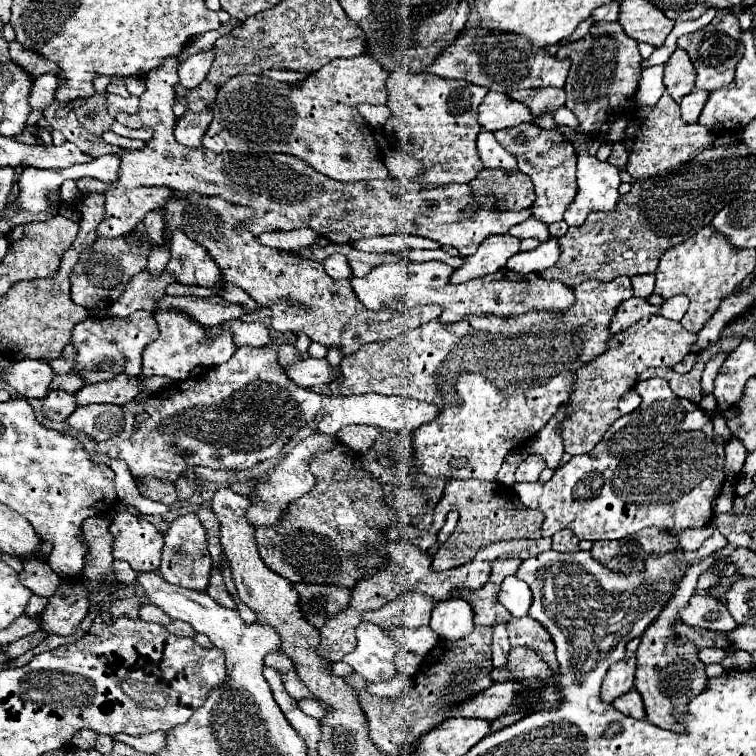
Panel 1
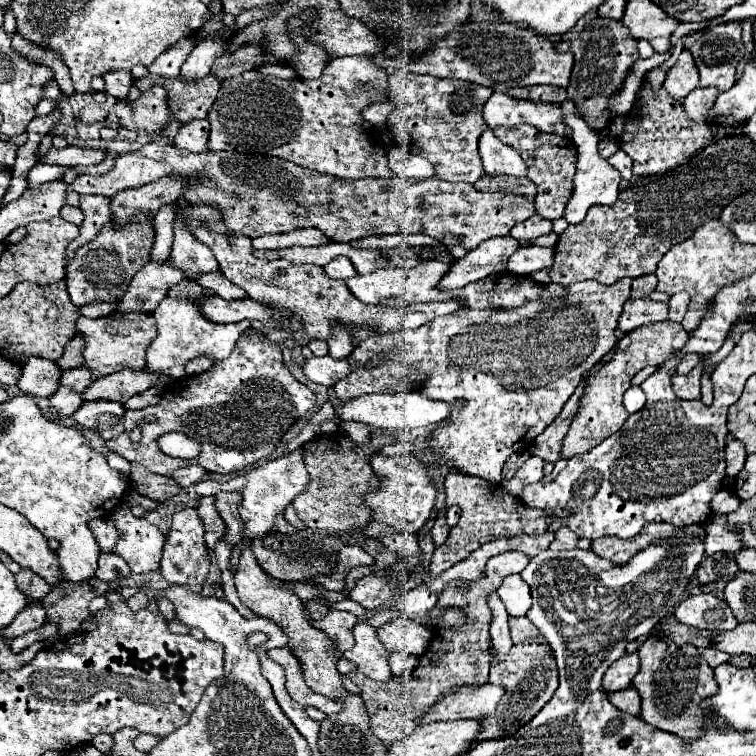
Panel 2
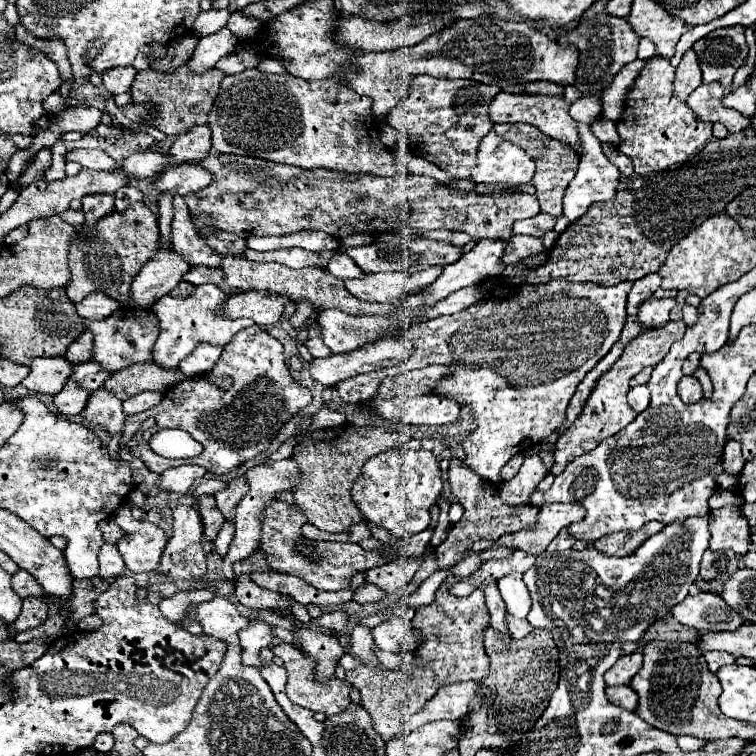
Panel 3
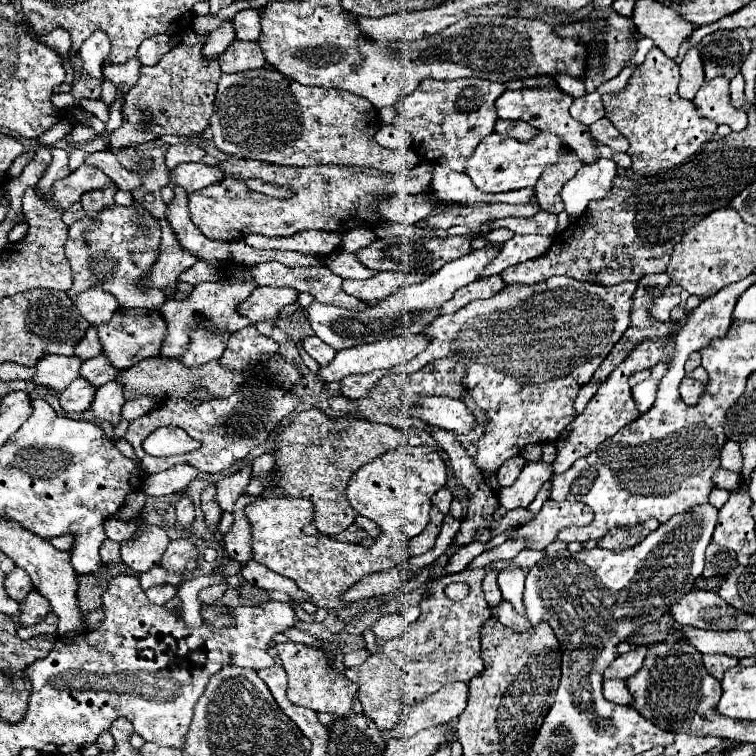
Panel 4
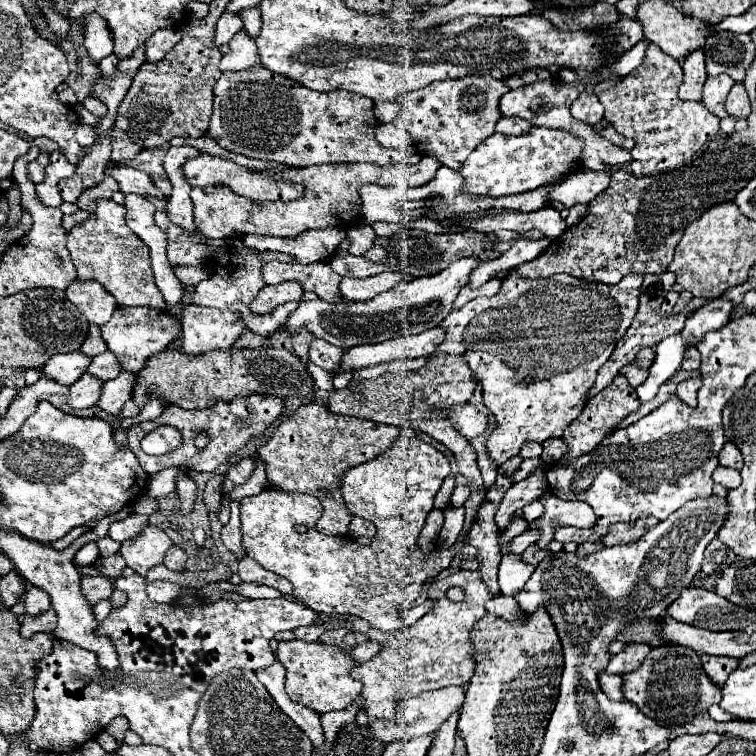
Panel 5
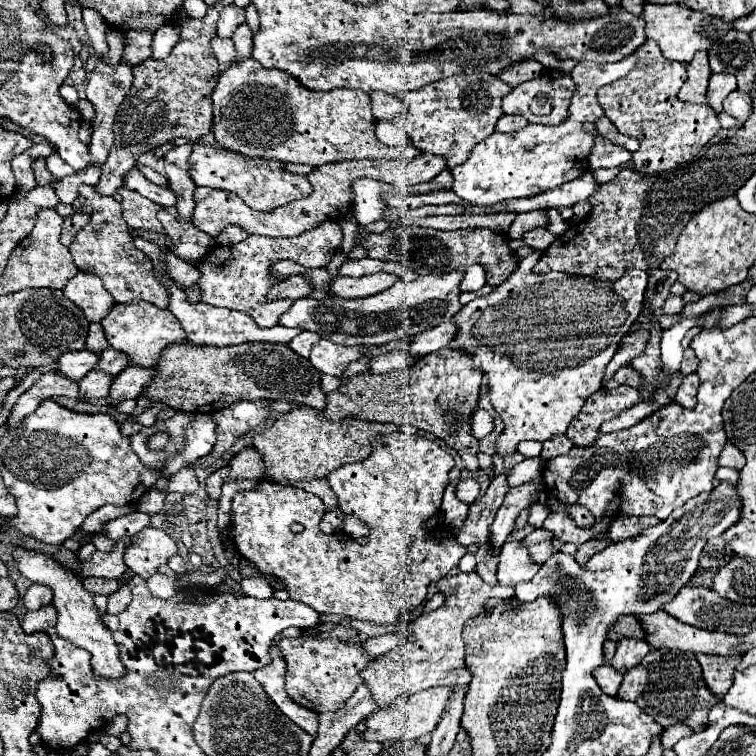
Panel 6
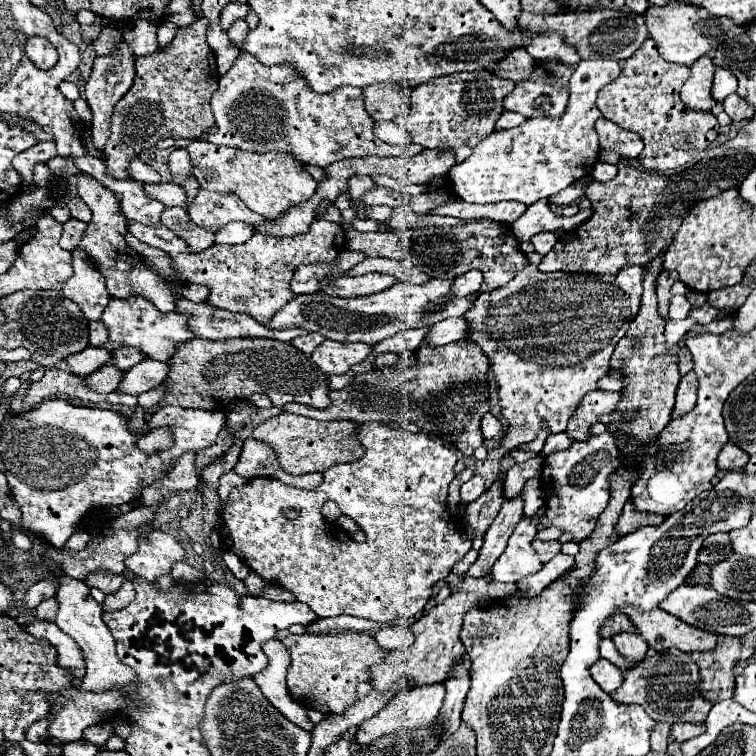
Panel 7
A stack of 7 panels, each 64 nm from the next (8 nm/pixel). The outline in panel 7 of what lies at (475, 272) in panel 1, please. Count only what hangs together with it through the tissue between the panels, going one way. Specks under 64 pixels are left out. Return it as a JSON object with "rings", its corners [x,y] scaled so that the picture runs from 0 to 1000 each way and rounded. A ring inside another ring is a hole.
{"rings":[[[569,370],[561,378],[545,378],[534,373],[524,373],[519,381],[479,392],[479,394],[439,394],[429,386],[418,389],[397,389],[389,392],[349,434],[354,437],[378,437],[378,434],[402,434],[410,439],[421,439],[437,450],[447,452],[484,452],[500,455],[513,444],[521,444],[529,437],[540,434],[563,434],[595,418],[611,418],[622,399],[616,394],[603,394],[595,389],[598,370]]]}

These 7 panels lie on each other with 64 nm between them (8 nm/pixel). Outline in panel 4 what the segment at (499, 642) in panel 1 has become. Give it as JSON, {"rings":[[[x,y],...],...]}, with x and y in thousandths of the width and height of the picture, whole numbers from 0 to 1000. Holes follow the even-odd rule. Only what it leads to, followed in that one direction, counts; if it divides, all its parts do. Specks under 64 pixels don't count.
{"rings":[[[651,754],[651,757],[646,757],[646,759],[640,762],[640,770],[638,770],[638,775],[640,775],[640,786],[643,786],[643,794],[646,794],[648,802],[664,796],[664,786],[661,786],[661,778],[659,778],[659,770],[656,770],[656,762],[659,762],[659,757]]]}

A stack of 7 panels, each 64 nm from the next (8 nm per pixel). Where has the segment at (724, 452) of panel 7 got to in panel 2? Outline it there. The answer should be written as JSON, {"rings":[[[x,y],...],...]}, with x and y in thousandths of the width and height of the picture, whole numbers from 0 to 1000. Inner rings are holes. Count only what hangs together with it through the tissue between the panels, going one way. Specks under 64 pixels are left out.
{"rings":[[[966,582],[960,587],[960,630],[974,632],[976,624],[984,619],[987,598],[976,582]]]}

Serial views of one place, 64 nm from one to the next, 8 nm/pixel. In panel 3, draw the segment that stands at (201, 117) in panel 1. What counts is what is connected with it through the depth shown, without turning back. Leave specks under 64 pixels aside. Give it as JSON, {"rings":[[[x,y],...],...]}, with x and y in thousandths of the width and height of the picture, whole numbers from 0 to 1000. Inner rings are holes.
{"rings":[[[257,167],[251,175],[233,180],[228,196],[222,198],[228,214],[259,214],[262,206],[278,204],[278,169]]]}

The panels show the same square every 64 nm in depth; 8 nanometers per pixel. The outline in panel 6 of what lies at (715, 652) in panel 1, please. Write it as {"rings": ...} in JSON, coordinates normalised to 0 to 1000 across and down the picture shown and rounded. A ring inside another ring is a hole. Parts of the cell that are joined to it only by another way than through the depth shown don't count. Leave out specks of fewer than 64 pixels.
{"rings":[[[921,865],[921,873],[929,881],[929,894],[937,913],[944,915],[947,923],[958,923],[963,910],[968,907],[968,892],[979,878],[983,866],[954,868],[939,865]]]}

